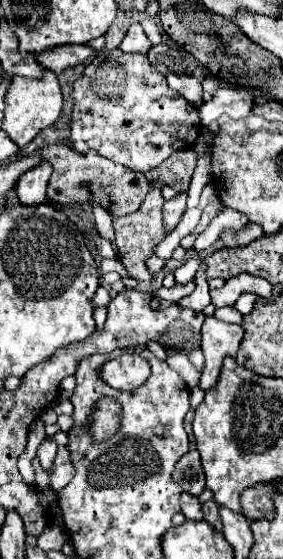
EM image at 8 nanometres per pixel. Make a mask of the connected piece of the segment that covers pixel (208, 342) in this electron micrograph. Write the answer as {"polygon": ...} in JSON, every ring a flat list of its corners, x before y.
{"polygon":[[205,317,201,329,201,351,205,355,205,371,199,381,201,389,211,389,217,383,223,359,237,353,243,335,245,331,241,329,241,325,217,321,215,317]]}

